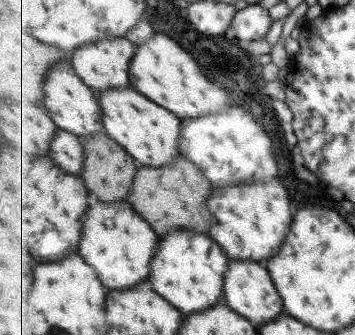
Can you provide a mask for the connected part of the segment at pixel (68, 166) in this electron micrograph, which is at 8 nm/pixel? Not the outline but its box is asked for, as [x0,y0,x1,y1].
[50,129,86,176]

